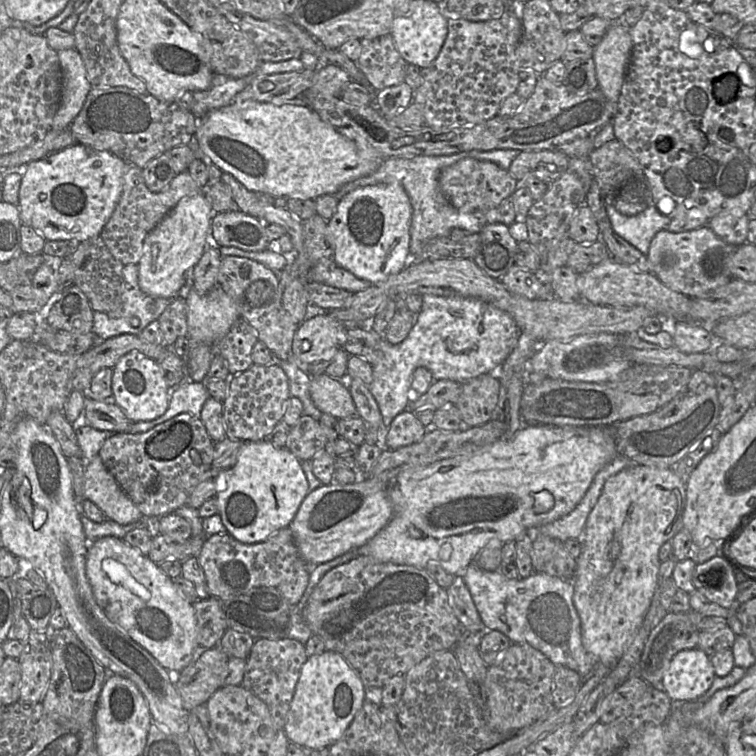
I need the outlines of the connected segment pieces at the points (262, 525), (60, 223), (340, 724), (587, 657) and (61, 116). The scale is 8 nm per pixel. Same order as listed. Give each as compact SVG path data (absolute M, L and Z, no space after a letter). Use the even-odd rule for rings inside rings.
M268 440L244 442L235 465L220 471L216 489L218 514L221 516L227 533L246 544L263 542L280 529L289 527L310 491L301 460L286 448L274 447Z
M75 143L69 147L53 152L48 156L29 162L22 170L22 180L19 190L19 214L22 224L37 230L46 240L71 240L76 239L83 242L89 238L100 235L105 224L113 214L120 199L123 186L123 175L125 173L126 161L122 158L102 150L91 149L83 144Z
M325 650L308 657L302 666L284 726L288 740L301 748L329 748L344 735L361 709L365 690L360 676L337 652Z
M474 561L463 572L463 579L487 631L496 630L506 635L512 643L527 643L542 652L555 666L565 666L581 677L588 674L597 662L582 644L580 617L573 603L573 582L564 581L544 572L533 572L527 578L508 579L500 569L486 571Z
M75 48L57 52L62 70L62 93L51 129L63 131L69 128L80 112L92 87L79 52Z

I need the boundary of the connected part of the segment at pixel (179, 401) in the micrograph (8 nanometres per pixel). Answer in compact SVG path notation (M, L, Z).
M185 375L177 388L171 388L170 402L167 411L155 420L132 423L129 433L144 433L181 413L188 413L194 418L201 420L201 411L210 394L202 382L190 380Z

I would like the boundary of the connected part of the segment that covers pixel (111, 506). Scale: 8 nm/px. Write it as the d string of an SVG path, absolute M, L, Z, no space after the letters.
M99 455L85 462L83 496L93 502L108 520L119 525L132 524L145 517L121 489Z

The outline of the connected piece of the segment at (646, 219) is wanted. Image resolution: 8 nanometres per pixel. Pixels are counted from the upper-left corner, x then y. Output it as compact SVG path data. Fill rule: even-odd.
M612 201L606 203L607 216L614 232L647 256L654 236L665 229L670 218L661 214L655 205L634 216L619 213Z

